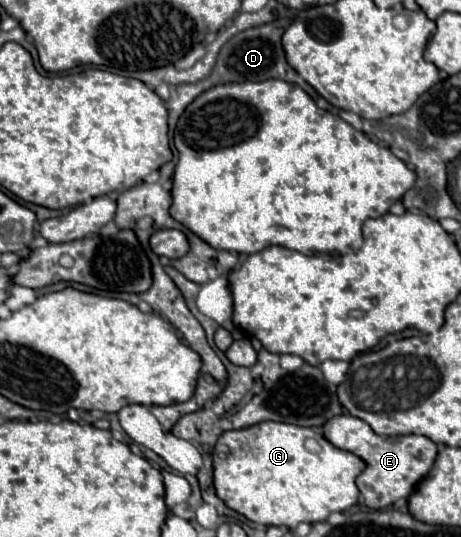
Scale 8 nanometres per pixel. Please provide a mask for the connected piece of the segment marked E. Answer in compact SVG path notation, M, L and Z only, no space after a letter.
M348 413L330 419L330 423L326 423L326 427L322 427L322 429L324 429L326 439L332 445L336 445L344 451L350 451L366 461L368 467L358 475L356 483L364 497L364 503L370 509L384 509L384 507L396 503L398 499L408 499L410 493L416 489L416 485L428 475L428 471L432 469L434 459L438 455L436 443L424 435L382 437L382 435L376 435L366 421L352 417Z

